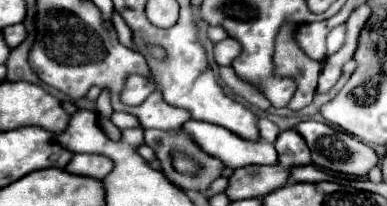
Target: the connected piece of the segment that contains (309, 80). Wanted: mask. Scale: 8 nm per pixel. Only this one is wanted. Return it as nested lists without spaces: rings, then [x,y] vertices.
[[[288,24],[280,28],[274,62],[280,76],[290,76],[296,80],[298,90],[290,100],[288,108],[300,110],[310,104],[310,90],[316,90],[320,64],[316,60],[310,60],[306,54],[300,54],[300,48],[296,46],[296,42],[292,42],[292,26],[296,24]]]

